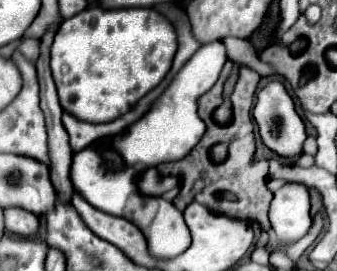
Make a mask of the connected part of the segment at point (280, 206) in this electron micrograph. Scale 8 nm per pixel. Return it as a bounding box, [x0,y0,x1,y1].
[268,183,312,243]

